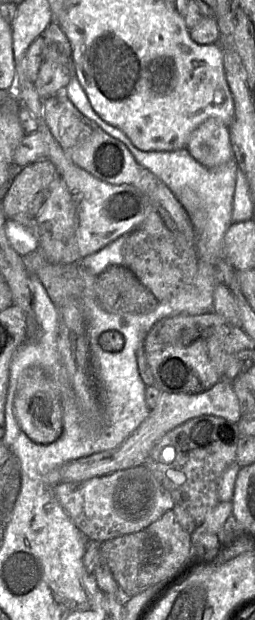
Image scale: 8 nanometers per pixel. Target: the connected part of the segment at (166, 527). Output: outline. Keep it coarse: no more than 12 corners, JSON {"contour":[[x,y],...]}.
{"contour":[[173,510],[101,543],[132,597],[190,559],[191,535]]}

